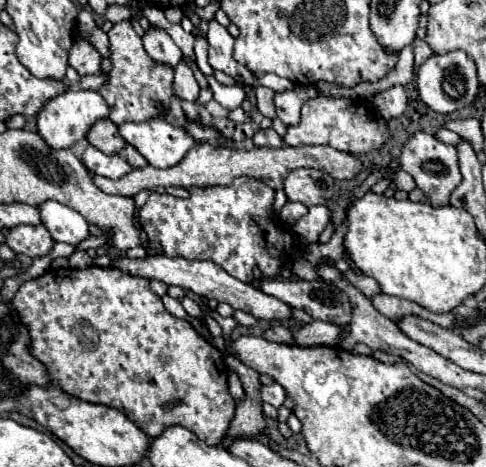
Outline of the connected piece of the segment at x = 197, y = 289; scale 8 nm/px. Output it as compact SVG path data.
M118 257L112 261L112 267L118 267L120 271L128 273L128 275L138 275L144 279L158 279L164 281L166 285L178 285L182 289L190 289L196 295L204 297L204 299L216 299L220 303L228 303L234 309L242 309L252 313L256 319L290 319L292 317L292 307L272 295L262 293L260 289L256 289L250 283L242 283L238 279L234 279L232 275L228 275L220 265L212 263L212 261L190 261L184 257L144 257L144 259L126 259L126 257Z

